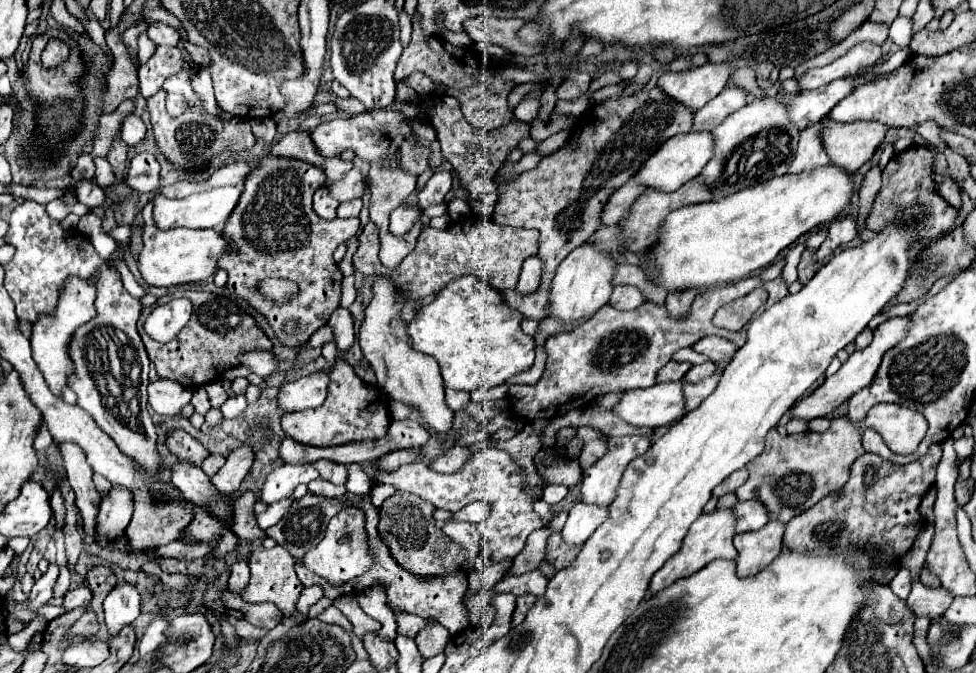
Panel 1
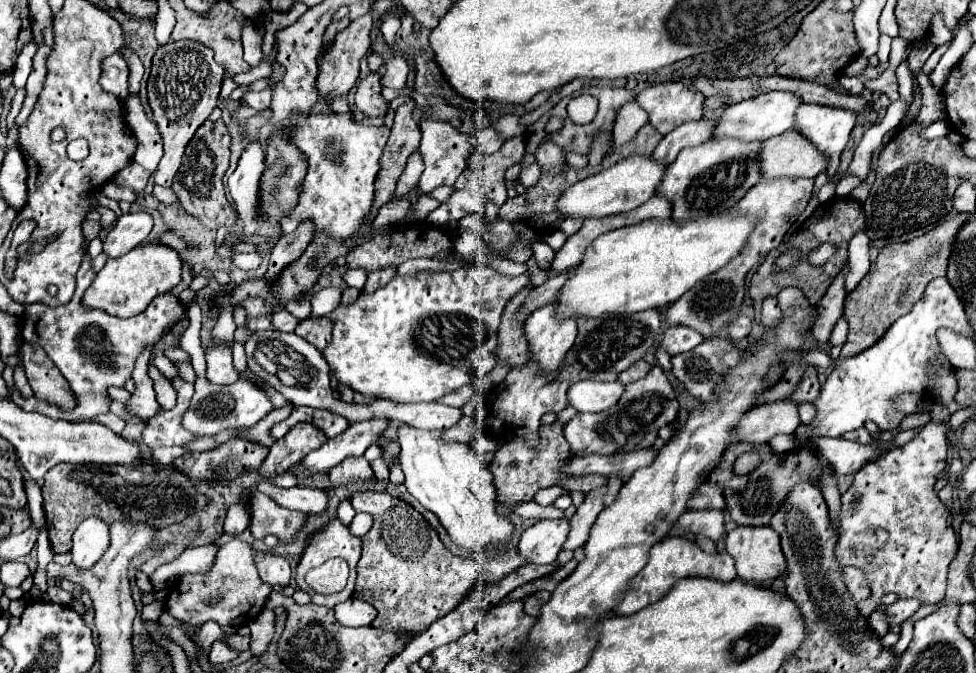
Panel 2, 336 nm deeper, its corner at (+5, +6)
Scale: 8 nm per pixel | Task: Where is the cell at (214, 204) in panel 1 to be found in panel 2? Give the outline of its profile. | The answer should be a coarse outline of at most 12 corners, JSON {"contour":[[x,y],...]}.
{"contour":[[149,212],[123,214],[109,228],[103,252],[119,258],[145,242]]}

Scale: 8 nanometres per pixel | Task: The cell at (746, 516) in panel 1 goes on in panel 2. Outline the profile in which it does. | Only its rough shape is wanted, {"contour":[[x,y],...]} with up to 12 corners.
{"contour":[[689,510],[669,536],[681,530],[719,540],[725,534],[723,510]]}

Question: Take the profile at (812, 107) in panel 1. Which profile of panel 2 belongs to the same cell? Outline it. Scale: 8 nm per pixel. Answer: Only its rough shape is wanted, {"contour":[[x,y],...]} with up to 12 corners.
{"contour":[[765,92],[725,108],[713,136],[767,140],[793,128],[801,98]]}

